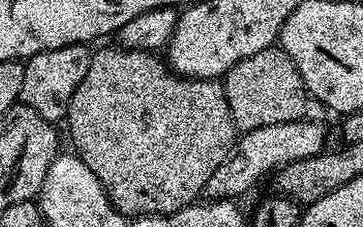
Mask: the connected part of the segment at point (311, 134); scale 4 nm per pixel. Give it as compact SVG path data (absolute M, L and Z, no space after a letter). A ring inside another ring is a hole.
M304 117L297 121L285 121L281 125L265 125L261 129L244 131L235 140L235 146L229 157L221 161L221 165L209 177L203 195L208 200L238 200L258 179L272 174L287 163L301 161L305 157L323 154L327 143L327 131L312 117ZM327 143L327 144L326 144Z

